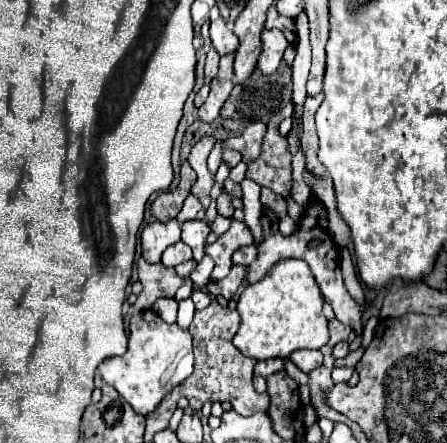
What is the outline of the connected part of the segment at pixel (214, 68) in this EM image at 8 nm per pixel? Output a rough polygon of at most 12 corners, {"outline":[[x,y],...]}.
{"outline":[[210,50],[206,56],[206,82],[218,74],[220,56],[216,50]]}

